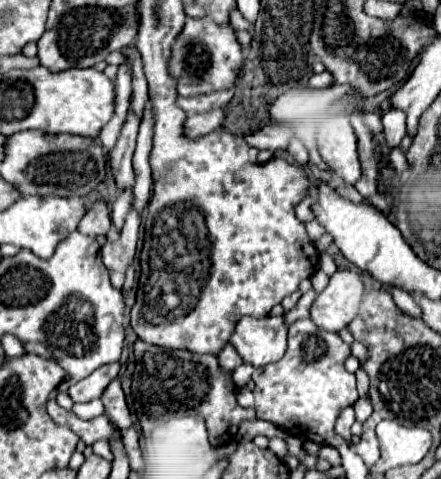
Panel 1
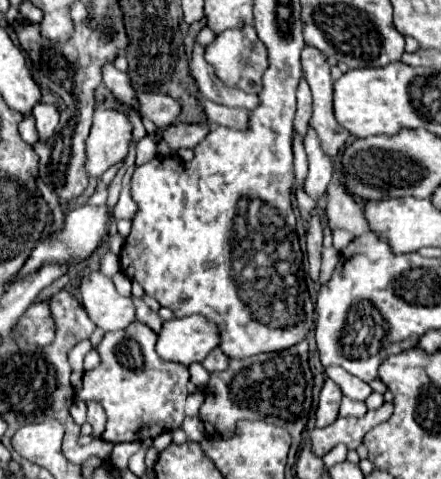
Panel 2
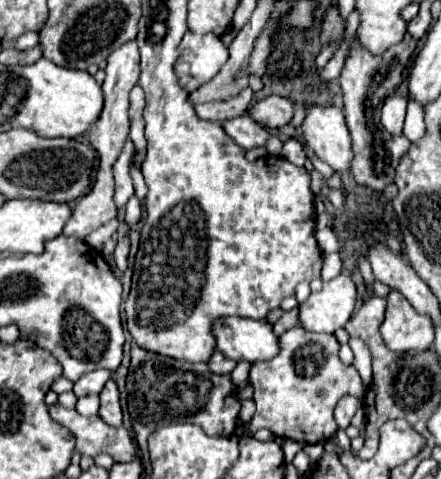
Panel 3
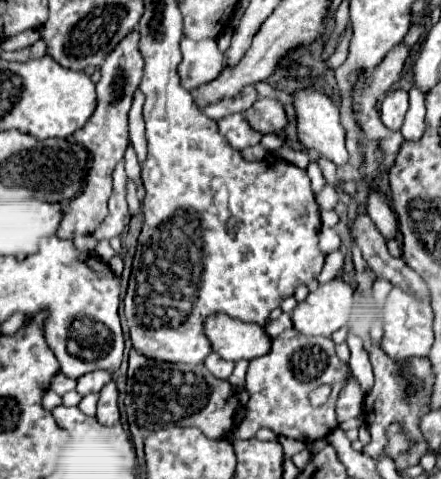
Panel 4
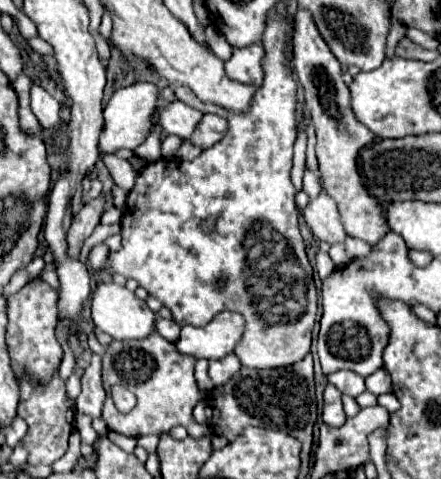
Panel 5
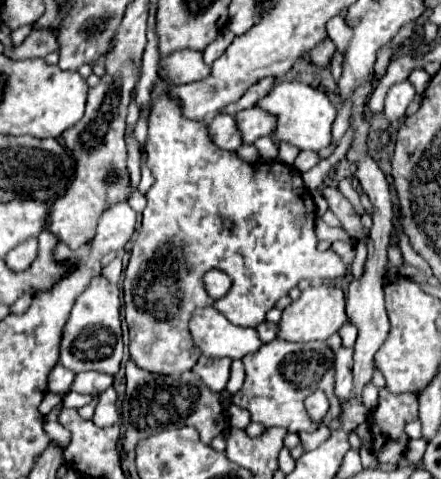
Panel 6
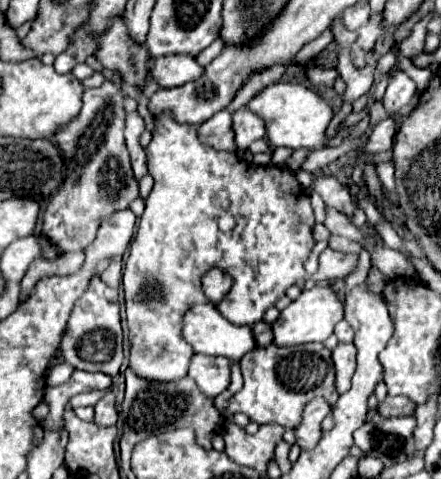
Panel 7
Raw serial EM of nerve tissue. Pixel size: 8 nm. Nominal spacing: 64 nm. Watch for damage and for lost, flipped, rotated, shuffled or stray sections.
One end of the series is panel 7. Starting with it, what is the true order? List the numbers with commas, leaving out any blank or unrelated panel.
7, 6, 5, 4, 3, 2, 1

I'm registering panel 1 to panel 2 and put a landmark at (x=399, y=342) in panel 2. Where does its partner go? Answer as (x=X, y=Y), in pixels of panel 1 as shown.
(x=41, y=342)

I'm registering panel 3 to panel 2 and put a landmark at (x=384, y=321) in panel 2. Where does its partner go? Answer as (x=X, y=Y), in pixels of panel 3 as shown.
(x=56, y=321)

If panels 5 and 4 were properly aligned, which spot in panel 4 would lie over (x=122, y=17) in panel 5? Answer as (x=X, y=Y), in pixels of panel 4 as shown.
(x=318, y=17)

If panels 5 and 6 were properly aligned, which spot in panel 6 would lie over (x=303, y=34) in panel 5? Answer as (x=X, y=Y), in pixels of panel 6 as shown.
(x=137, y=34)

